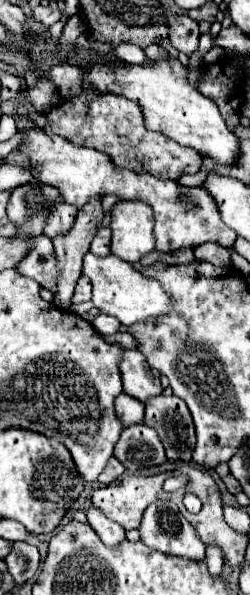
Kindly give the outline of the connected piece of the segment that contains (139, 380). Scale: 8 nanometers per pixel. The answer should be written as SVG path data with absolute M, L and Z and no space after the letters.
M125 351L119 365L121 365L121 377L123 377L123 391L129 397L141 403L147 403L149 399L161 395L163 387L159 379L153 375L151 367L147 365L143 353Z

